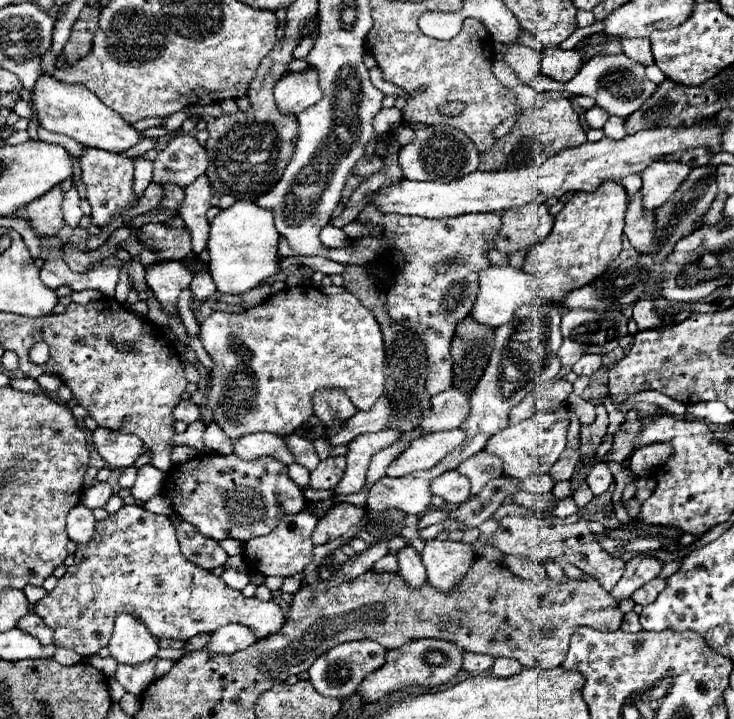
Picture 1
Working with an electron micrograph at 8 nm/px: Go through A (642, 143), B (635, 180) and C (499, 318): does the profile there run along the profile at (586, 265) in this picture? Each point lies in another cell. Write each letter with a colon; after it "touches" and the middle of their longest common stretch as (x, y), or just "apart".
A: touches (597, 186)
B: touches (624, 189)
C: touches (532, 274)

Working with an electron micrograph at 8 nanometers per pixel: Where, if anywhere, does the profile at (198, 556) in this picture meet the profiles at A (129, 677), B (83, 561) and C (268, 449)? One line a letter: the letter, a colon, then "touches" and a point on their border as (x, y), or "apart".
A: apart
B: touches (185, 556)
C: apart

